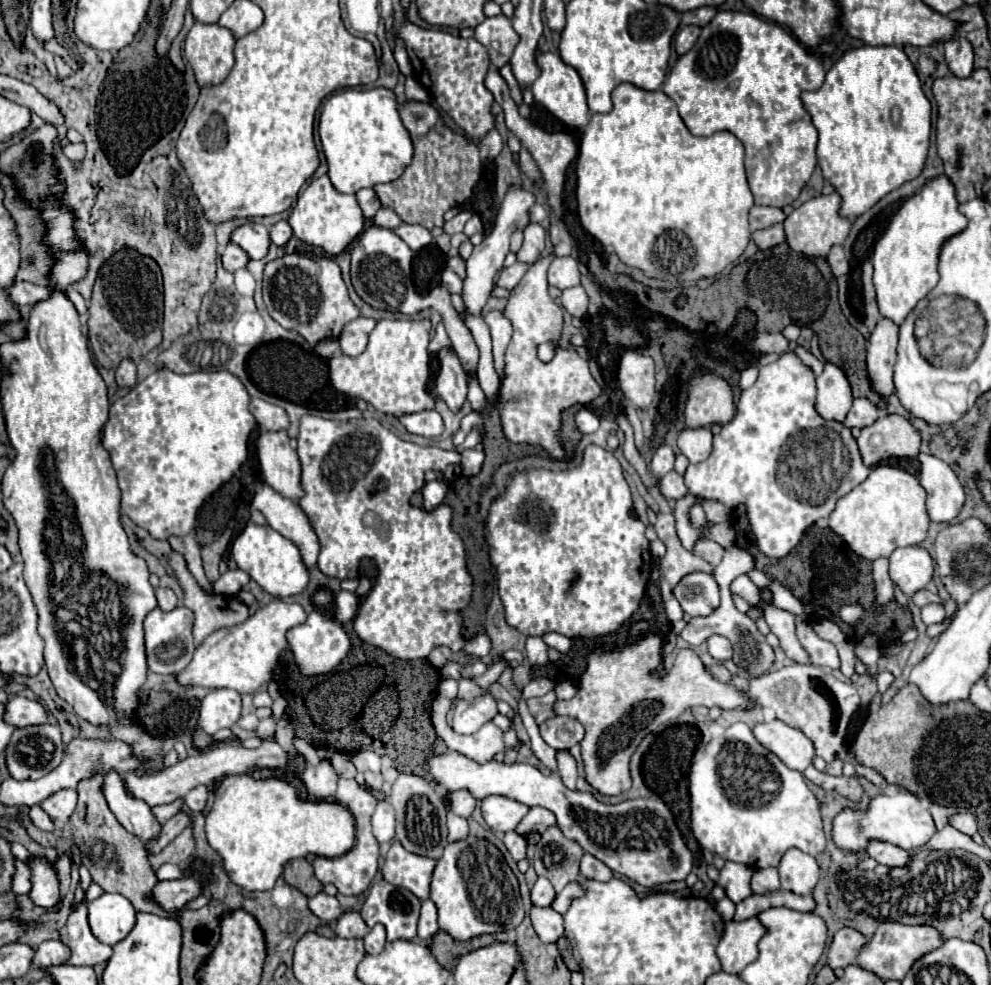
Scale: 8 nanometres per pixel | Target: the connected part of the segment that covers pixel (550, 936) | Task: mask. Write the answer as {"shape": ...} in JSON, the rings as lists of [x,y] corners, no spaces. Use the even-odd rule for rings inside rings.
{"shape":[[[533,905],[531,923],[543,943],[553,943],[563,935],[563,917],[551,907]]]}

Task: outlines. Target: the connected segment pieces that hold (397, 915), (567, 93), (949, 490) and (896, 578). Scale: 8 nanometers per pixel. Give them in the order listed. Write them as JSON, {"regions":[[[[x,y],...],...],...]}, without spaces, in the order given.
{"regions":[[[[379,879],[369,887],[369,895],[361,907],[361,917],[367,927],[377,923],[385,925],[387,941],[411,941],[417,935],[419,907],[421,901],[411,891]]],[[[555,51],[539,53],[537,67],[541,73],[539,73],[537,81],[533,81],[533,85],[531,85],[535,103],[543,105],[551,115],[561,119],[569,127],[575,127],[575,129],[585,127],[589,121],[589,109],[587,109],[587,99],[585,99],[585,87],[581,83],[579,73],[571,65],[563,63],[559,53],[555,53]]],[[[919,453],[917,459],[921,463],[919,481],[927,491],[927,513],[931,521],[945,523],[955,519],[965,501],[965,493],[955,471],[945,461],[927,453]]],[[[901,547],[889,557],[889,577],[907,597],[925,589],[933,577],[931,555],[923,547]]]]}

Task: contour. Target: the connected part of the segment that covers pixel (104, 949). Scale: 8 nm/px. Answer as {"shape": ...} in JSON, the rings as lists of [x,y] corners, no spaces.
{"shape":[[[79,905],[73,909],[73,913],[69,915],[67,923],[63,925],[61,933],[61,941],[65,945],[69,945],[69,949],[73,951],[69,965],[87,965],[93,967],[97,963],[105,963],[111,957],[111,947],[97,941],[89,929],[87,923],[87,905]]]}

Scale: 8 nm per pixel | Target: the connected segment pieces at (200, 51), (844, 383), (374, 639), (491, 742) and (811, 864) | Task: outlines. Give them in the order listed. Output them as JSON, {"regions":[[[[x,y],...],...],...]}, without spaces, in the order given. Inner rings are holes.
{"regions":[[[[195,23],[185,37],[185,57],[193,67],[199,87],[219,85],[233,69],[235,39],[219,25]]],[[[825,363],[823,373],[817,377],[817,403],[815,409],[823,419],[833,419],[843,423],[853,395],[851,385],[841,367]]],[[[305,415],[301,419],[301,427],[299,427],[299,437],[297,437],[297,455],[299,455],[299,461],[301,461],[301,487],[305,491],[305,495],[297,501],[303,509],[303,513],[309,517],[309,523],[313,525],[313,531],[317,533],[317,539],[321,541],[321,553],[319,553],[319,569],[323,575],[327,577],[333,577],[333,579],[344,580],[344,578],[357,578],[358,567],[361,559],[369,557],[375,561],[377,565],[377,581],[373,585],[372,595],[367,595],[363,599],[363,603],[359,606],[357,611],[357,617],[353,619],[353,629],[355,633],[369,645],[377,645],[379,649],[383,649],[385,653],[397,657],[397,659],[423,659],[431,653],[431,649],[439,647],[439,645],[445,645],[449,647],[451,651],[461,651],[463,649],[463,635],[461,635],[461,629],[463,627],[463,617],[461,617],[461,611],[469,605],[471,601],[471,575],[467,573],[467,567],[465,567],[465,547],[463,547],[463,539],[451,531],[451,517],[453,517],[453,511],[449,505],[441,503],[439,507],[435,507],[433,511],[425,511],[421,507],[413,507],[409,503],[411,495],[421,489],[423,485],[423,475],[425,471],[430,467],[436,467],[436,469],[445,469],[447,465],[452,464],[456,467],[461,465],[461,455],[455,453],[455,451],[445,451],[441,447],[421,447],[417,443],[411,443],[411,441],[403,441],[399,439],[395,433],[391,433],[389,429],[385,429],[377,419],[353,419],[353,421],[329,421],[329,419],[321,419],[321,417],[315,417],[315,415]],[[371,509],[377,513],[377,523],[373,527],[367,527],[361,523],[361,515]]],[[[433,717],[433,725],[435,725],[435,733],[447,743],[449,751],[467,755],[467,757],[475,759],[477,763],[485,763],[485,761],[493,759],[495,753],[505,751],[503,731],[497,725],[493,725],[491,721],[485,723],[473,735],[459,735],[453,729],[449,729],[447,725],[441,725],[439,721],[435,721],[435,717]]],[[[789,849],[779,863],[779,879],[781,889],[797,895],[811,895],[819,881],[819,865],[815,857],[799,849]]]]}

